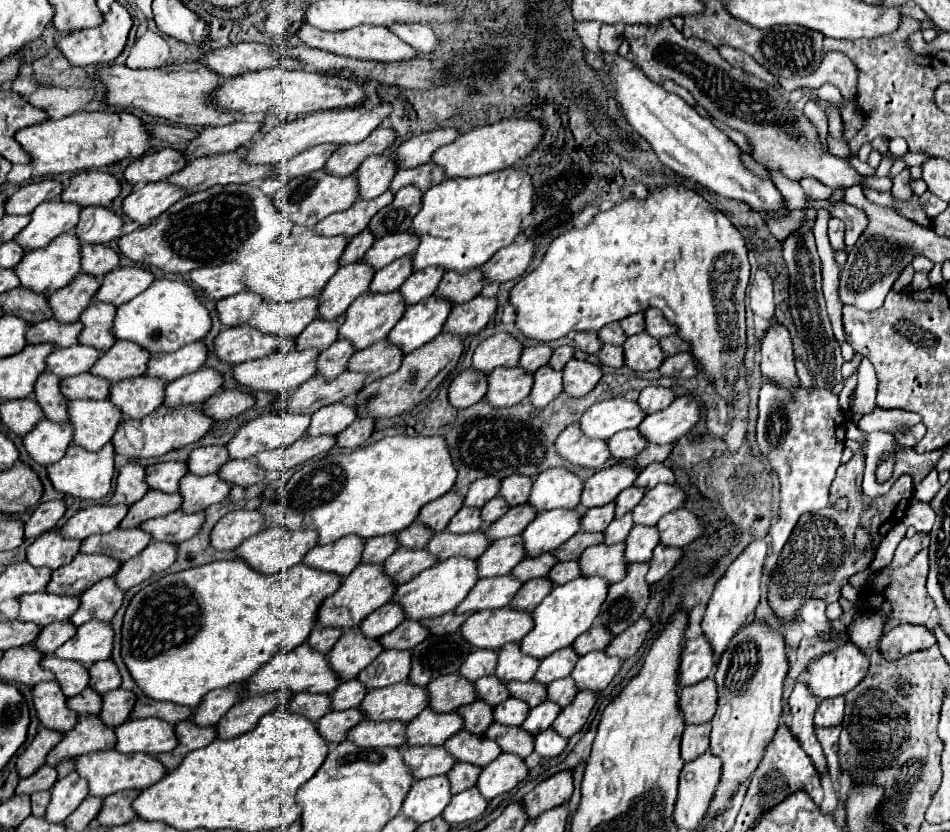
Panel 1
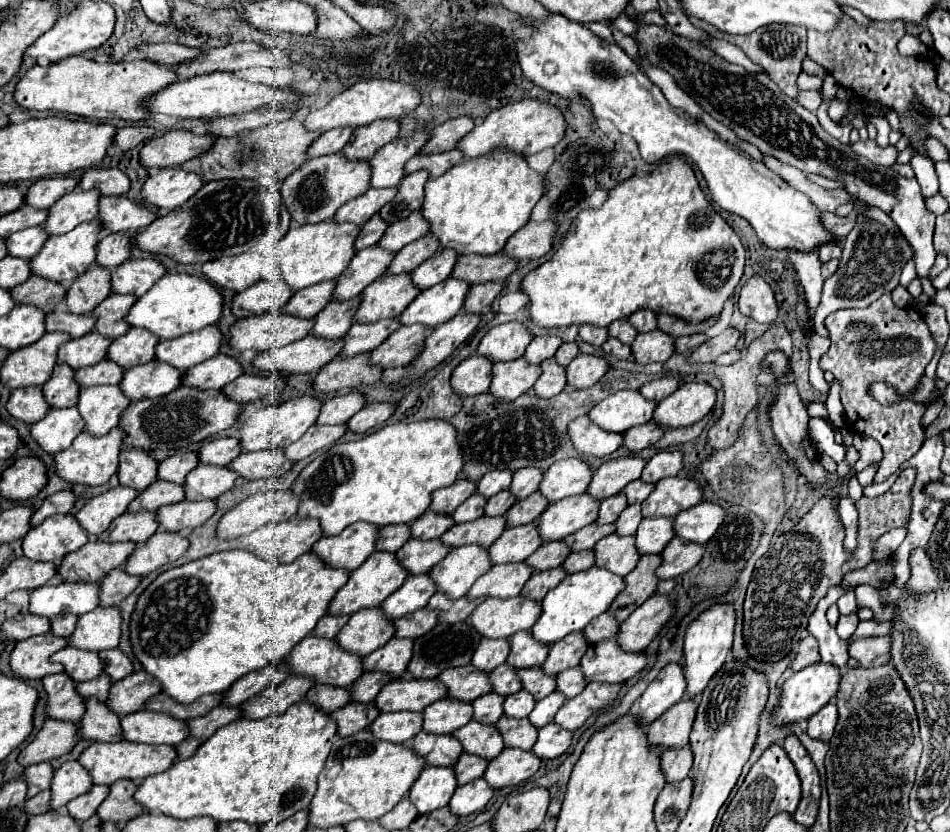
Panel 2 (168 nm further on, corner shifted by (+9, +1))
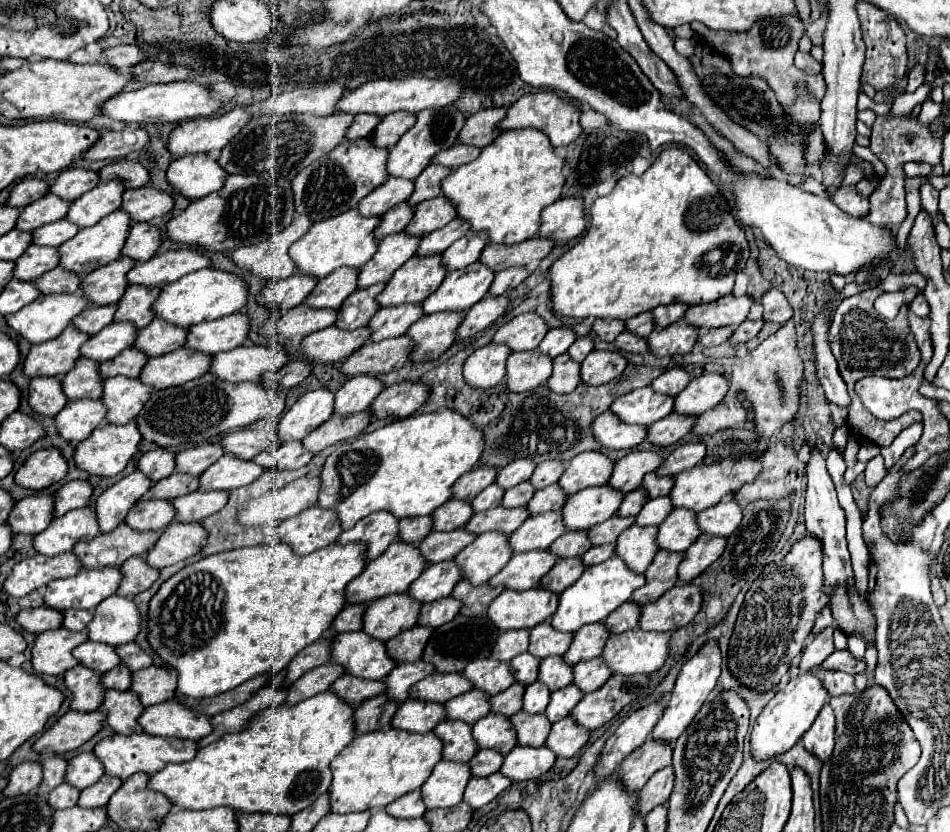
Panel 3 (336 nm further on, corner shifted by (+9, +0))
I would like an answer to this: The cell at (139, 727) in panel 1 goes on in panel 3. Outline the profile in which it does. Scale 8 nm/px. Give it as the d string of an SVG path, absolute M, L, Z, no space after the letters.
M177 699L147 707L139 717L139 725L147 735L191 741L199 741L201 737L211 733L209 717L183 707Z

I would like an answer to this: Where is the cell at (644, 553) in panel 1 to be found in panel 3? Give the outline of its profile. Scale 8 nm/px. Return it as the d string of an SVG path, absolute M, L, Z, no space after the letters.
M673 509L667 515L667 521L663 521L657 529L659 529L659 533L657 533L657 545L661 549L667 549L667 551L685 551L701 535L699 527L695 525L695 513L691 513L687 509Z

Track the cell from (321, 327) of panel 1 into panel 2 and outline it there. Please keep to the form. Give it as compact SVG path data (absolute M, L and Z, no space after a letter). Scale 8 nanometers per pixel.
M355 296L351 300L345 300L345 302L337 302L337 300L331 300L327 304L327 308L323 308L317 316L315 316L315 328L311 334L317 334L321 338L343 338L347 334L347 330L351 328L353 324L353 316L359 308L359 300L363 296Z

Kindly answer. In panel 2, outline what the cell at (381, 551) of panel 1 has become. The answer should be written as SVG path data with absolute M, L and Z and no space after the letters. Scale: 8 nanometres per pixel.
M391 524L391 528L381 528L377 550L397 552L411 538L409 524Z

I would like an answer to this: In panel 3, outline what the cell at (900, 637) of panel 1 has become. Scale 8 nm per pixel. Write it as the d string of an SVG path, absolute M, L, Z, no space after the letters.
M835 649L835 651L827 657L827 661L823 661L821 667L823 667L823 669L837 669L837 671L845 671L845 673L851 673L851 675L855 675L855 673L863 673L863 671L867 669L865 661L855 659L855 657L851 655L849 649L843 649L843 651Z

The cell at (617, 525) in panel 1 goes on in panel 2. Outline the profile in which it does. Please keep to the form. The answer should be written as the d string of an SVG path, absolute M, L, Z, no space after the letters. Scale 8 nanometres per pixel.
M637 502L637 504L627 506L627 508L619 514L619 520L615 522L615 526L617 526L617 534L621 534L621 536L635 534L635 532L637 532L637 526L639 526L641 520L643 520L643 516L641 516L641 504Z

